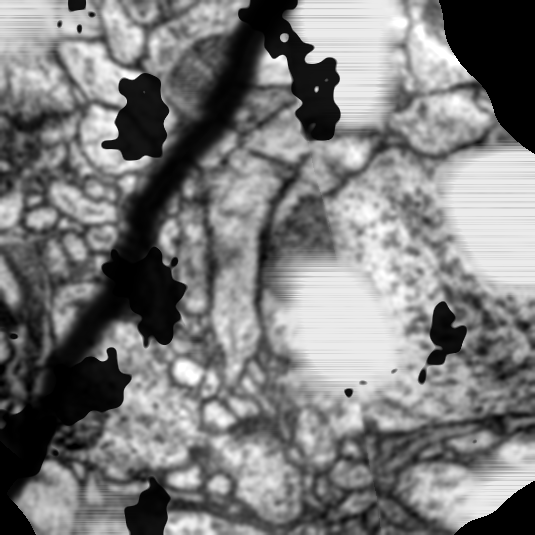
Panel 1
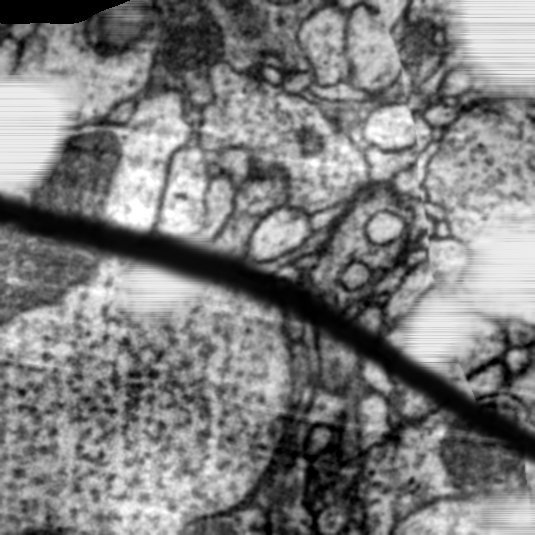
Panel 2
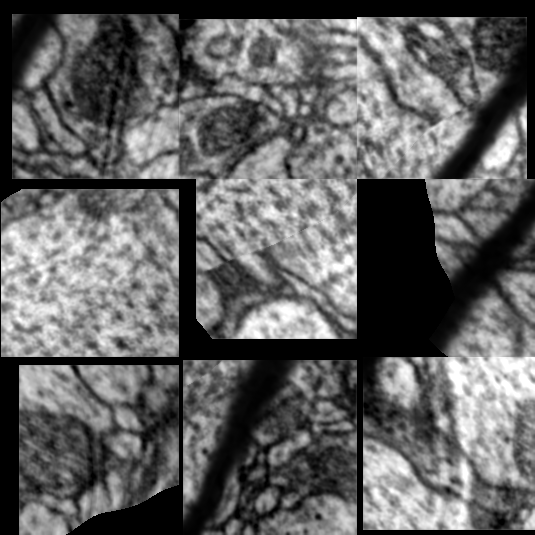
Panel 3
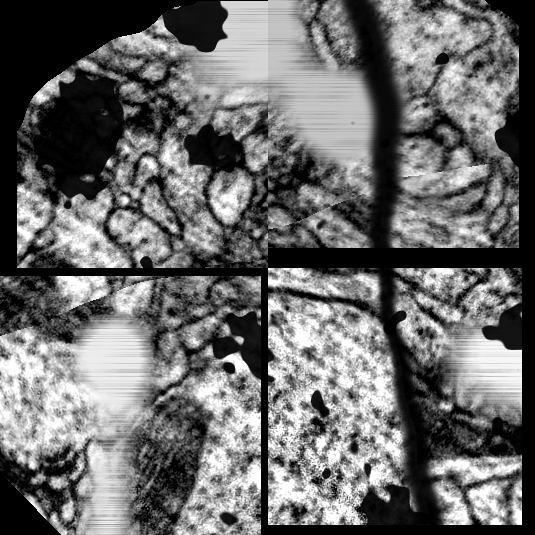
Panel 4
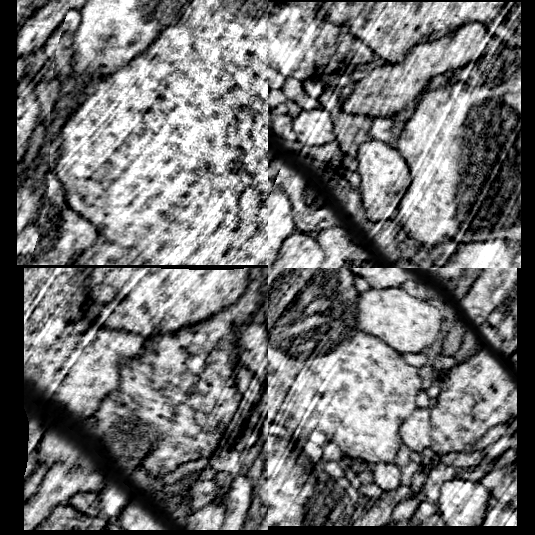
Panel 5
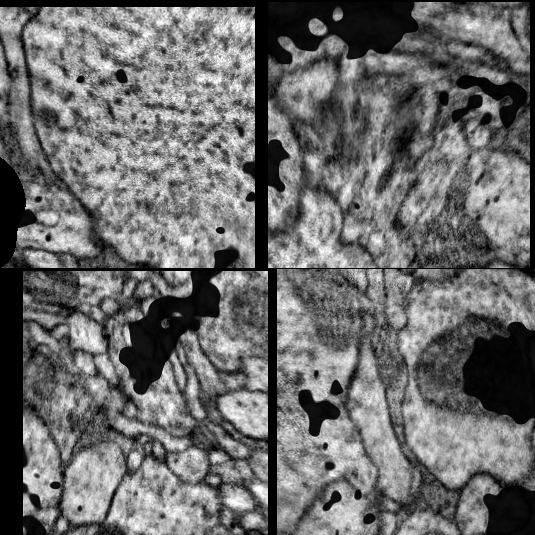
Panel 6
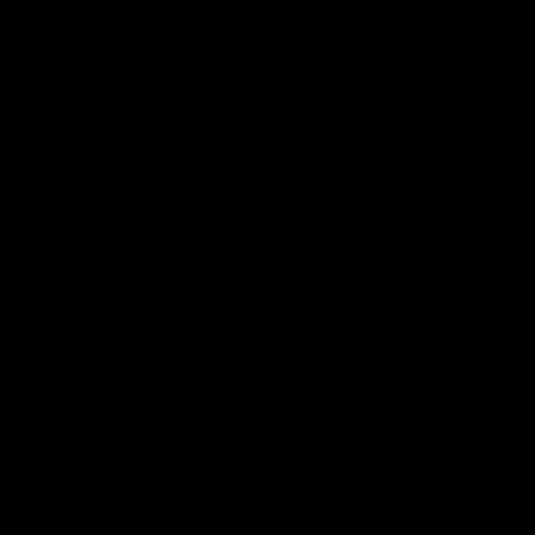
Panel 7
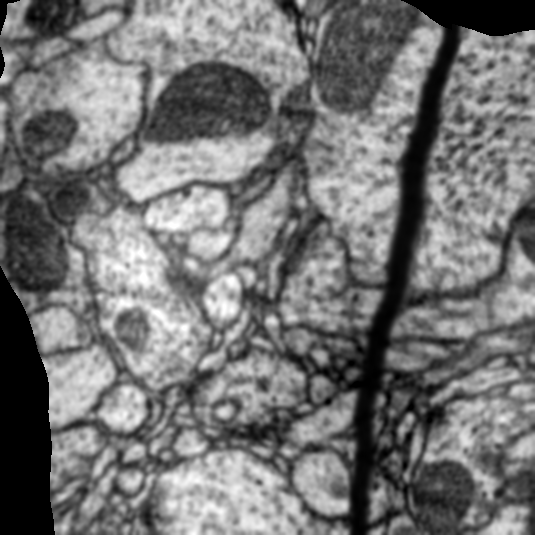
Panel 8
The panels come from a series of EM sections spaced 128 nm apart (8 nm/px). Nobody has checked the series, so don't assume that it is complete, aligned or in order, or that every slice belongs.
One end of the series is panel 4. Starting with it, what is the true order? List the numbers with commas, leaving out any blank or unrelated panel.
4, 2, 8, 5, 6, 3, 1

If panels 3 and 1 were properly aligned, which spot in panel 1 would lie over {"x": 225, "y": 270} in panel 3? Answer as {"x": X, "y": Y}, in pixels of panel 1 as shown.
{"x": 503, "y": 458}

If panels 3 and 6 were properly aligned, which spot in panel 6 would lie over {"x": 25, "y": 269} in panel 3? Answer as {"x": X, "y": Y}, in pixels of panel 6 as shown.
{"x": 164, "y": 17}

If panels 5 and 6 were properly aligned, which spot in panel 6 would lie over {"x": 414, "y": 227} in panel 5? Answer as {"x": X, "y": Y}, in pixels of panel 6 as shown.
{"x": 532, "y": 477}

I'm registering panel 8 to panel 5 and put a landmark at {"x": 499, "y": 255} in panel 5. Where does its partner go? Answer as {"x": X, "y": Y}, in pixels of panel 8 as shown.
{"x": 134, "y": 104}

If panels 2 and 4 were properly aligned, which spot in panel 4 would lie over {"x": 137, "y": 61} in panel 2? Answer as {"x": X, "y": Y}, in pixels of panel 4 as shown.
{"x": 30, "y": 196}

